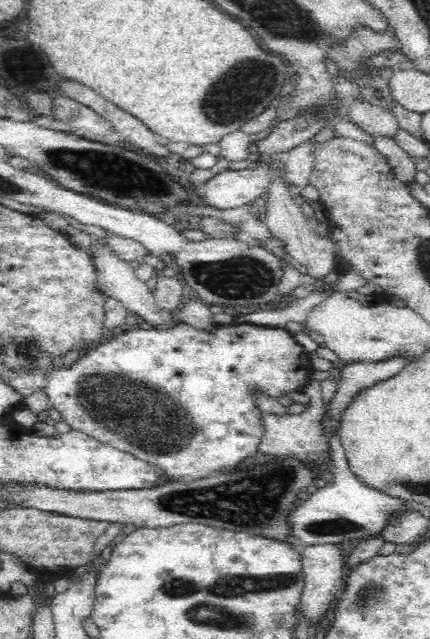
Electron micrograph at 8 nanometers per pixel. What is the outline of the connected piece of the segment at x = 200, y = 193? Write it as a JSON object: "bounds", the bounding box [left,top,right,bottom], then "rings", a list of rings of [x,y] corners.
{"bounds":[195,161,270,210],"rings":[[[263,161],[248,169],[234,171],[228,168],[213,177],[204,177],[204,183],[195,191],[202,205],[228,210],[265,196],[268,180],[270,173]]]}

